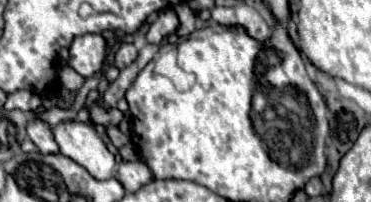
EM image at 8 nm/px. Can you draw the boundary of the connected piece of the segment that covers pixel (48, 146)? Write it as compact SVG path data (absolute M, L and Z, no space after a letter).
M39 117L31 119L27 125L27 135L39 147L41 153L59 153L59 147L53 137L53 129L43 119L39 119Z

